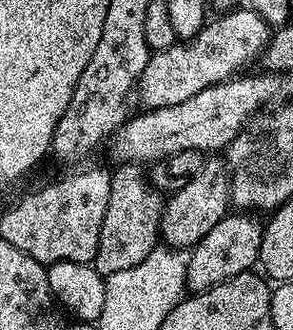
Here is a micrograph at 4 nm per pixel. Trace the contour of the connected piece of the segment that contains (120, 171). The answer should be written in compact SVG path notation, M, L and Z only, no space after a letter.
M121 163L111 171L109 205L105 205L105 221L101 221L101 237L97 237L94 268L104 277L123 269L132 269L154 251L165 210L162 194L151 186L144 168L138 163Z

